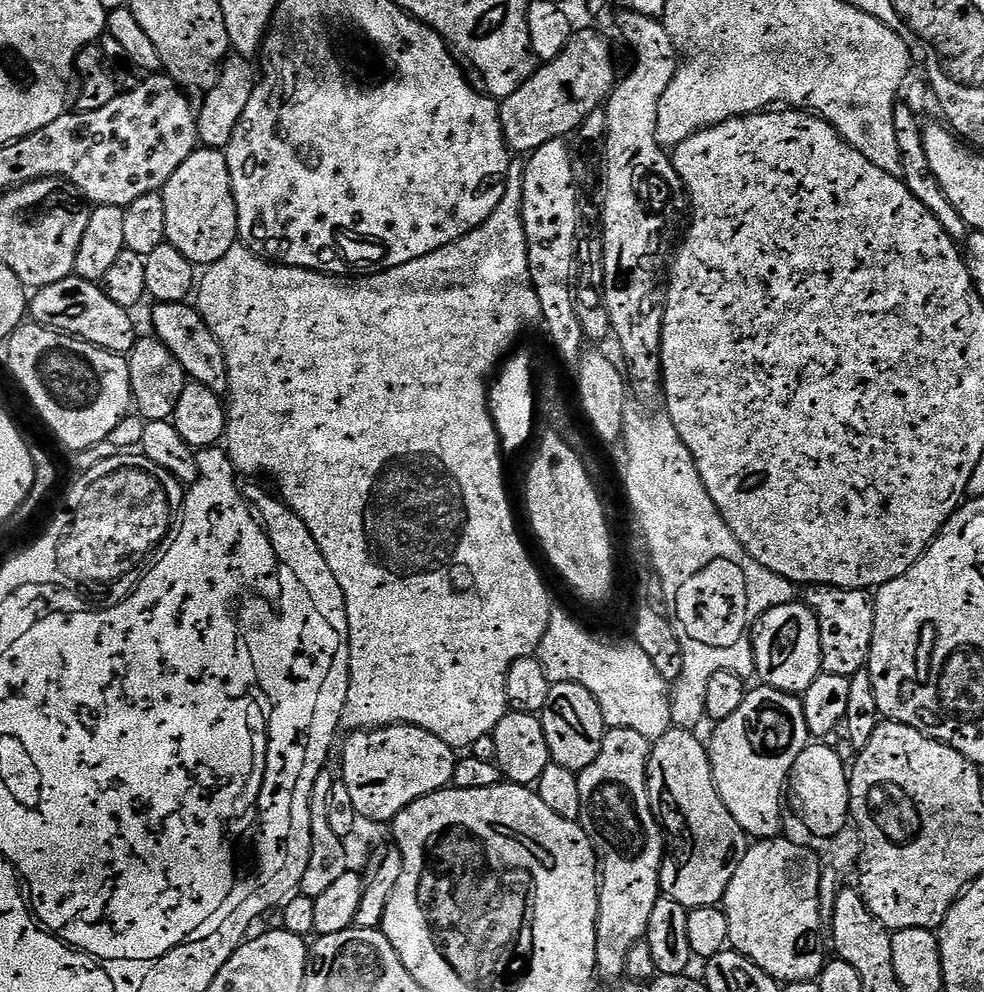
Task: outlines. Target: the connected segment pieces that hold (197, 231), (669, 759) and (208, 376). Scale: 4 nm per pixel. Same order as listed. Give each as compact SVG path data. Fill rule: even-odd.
M197 147L196 151L170 174L170 182L166 182L162 189L164 205L166 206L166 234L165 241L178 250L194 266L207 266L218 262L226 250L230 250L238 242L238 210L232 193L230 170L227 155L219 148Z
M673 726L654 741L648 759L652 813L666 837L660 891L689 910L714 908L723 901L750 844L742 826L734 822L718 794L705 741L696 735L695 731Z
M153 303L151 331L159 338L182 366L189 381L206 386L221 394L228 390L228 371L224 361L224 351L216 340L216 335L206 326L206 322L191 303Z

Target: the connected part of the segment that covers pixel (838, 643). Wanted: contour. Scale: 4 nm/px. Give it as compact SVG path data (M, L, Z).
M813 584L805 592L803 603L818 622L821 669L849 678L865 671L874 638L875 599L863 588L832 588L829 584Z

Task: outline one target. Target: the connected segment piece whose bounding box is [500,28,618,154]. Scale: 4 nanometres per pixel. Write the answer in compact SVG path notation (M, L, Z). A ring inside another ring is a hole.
M590 28L577 29L558 58L535 69L530 79L501 101L500 121L509 149L531 154L546 142L575 133L581 122L607 101L617 78L607 38Z

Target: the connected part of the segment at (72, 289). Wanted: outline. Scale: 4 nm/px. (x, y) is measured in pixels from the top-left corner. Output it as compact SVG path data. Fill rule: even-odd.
M70 275L62 282L54 282L45 288L35 289L30 300L30 316L44 328L64 332L67 336L77 336L79 340L90 342L107 352L127 354L131 352L138 339L133 313L110 302L103 287L95 280L83 280L78 275Z

